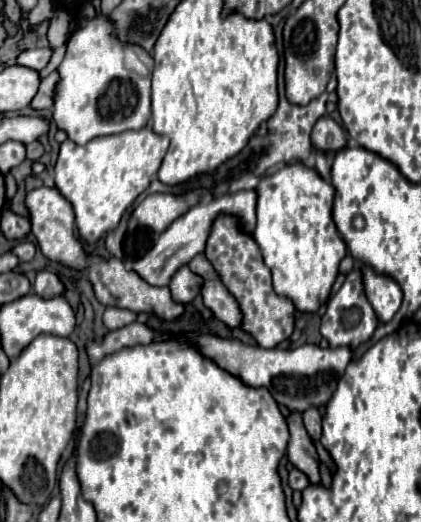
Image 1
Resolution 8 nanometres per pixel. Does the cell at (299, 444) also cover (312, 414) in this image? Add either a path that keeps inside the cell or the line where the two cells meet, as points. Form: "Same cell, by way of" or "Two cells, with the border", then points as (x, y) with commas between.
Two cells, with the border (301, 414), (301, 416), (303, 417), (303, 422), (306, 431), (313, 440)

